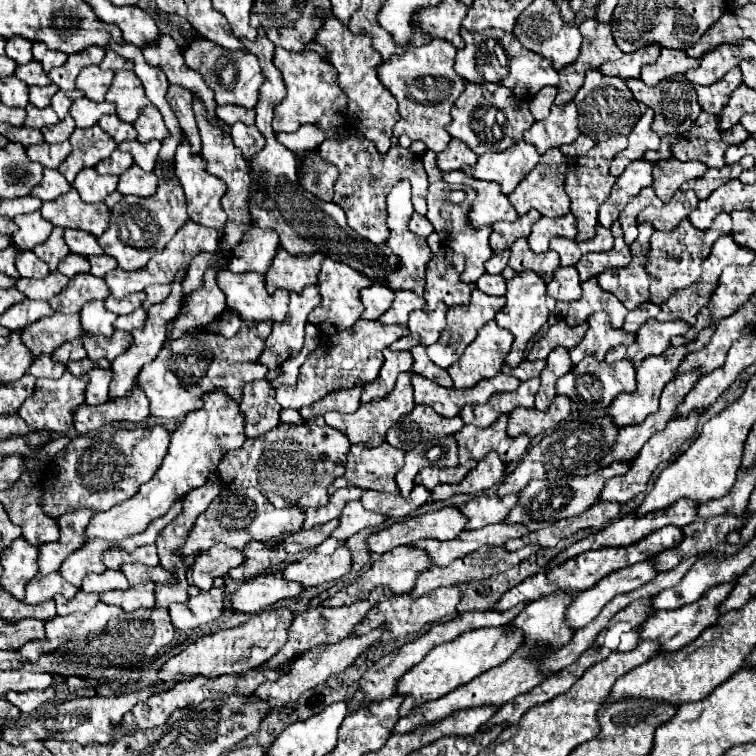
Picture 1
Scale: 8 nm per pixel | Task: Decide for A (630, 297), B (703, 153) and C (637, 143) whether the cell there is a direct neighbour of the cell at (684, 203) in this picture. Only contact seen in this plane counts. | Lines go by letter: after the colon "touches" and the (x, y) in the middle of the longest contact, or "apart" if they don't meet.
A: touches (649, 224)
B: apart
C: apart

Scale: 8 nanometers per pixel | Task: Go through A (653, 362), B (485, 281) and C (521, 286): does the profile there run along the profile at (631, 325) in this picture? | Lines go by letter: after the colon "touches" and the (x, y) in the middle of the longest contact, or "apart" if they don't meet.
A: apart
B: apart
C: apart

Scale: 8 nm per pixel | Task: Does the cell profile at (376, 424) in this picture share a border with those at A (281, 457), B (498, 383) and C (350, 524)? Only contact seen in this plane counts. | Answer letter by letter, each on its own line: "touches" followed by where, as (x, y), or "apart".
A: touches (338, 431)
B: touches (412, 389)
C: apart

